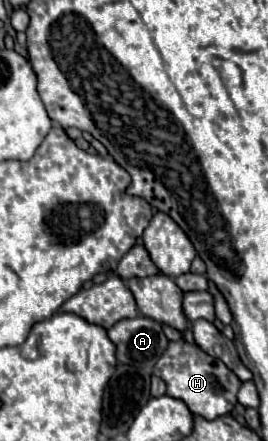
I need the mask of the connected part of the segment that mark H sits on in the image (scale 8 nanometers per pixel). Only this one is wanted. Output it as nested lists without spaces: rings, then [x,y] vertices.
[[[183,338],[169,342],[165,352],[161,354],[161,360],[157,360],[157,364],[153,366],[153,374],[165,382],[167,396],[183,400],[191,414],[203,416],[205,420],[215,420],[227,414],[237,402],[235,394],[241,386],[241,380],[221,360],[209,356],[197,344],[189,344]]]

